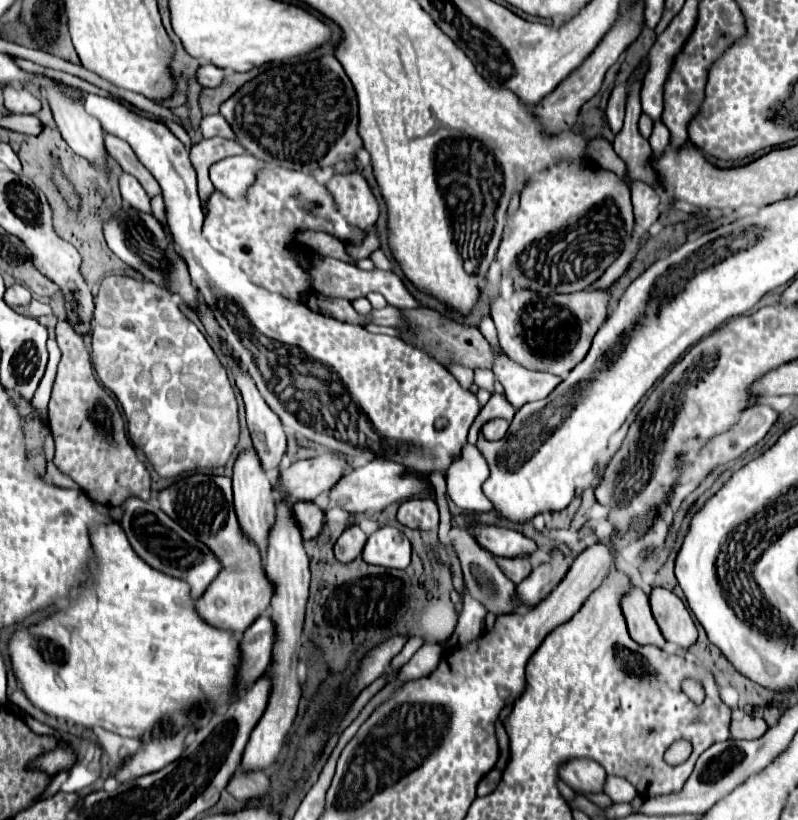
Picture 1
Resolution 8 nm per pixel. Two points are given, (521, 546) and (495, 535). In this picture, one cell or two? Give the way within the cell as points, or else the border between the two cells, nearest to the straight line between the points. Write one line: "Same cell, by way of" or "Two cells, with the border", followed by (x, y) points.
Same cell, by way of (508, 537)

